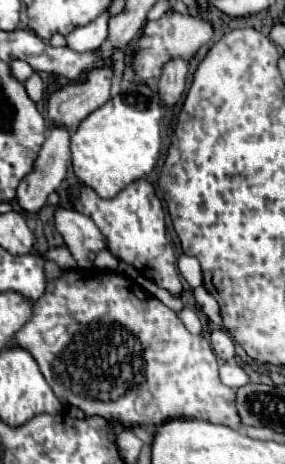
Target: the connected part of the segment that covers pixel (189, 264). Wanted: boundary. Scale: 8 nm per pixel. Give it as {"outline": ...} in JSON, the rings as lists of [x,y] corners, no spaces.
{"outline":[[[182,254],[177,259],[177,267],[181,276],[189,282],[191,288],[201,286],[203,278],[201,278],[201,266],[199,266],[199,260],[195,260],[193,256]]]}

